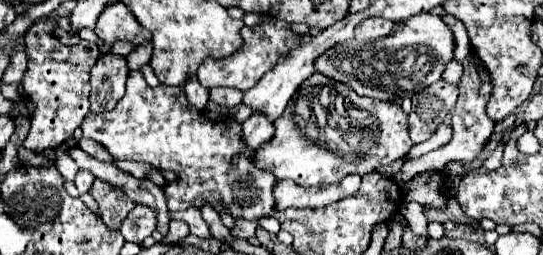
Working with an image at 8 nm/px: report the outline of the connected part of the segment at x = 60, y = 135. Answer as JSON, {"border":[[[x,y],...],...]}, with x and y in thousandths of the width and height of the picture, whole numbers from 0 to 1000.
{"border":[[[76,75],[61,90],[46,129],[46,208],[50,278],[39,318],[42,380],[61,412],[57,506],[42,576],[53,592],[101,584],[134,537],[134,514],[149,498],[157,451],[164,443],[164,278],[182,224],[182,192],[168,161],[145,161],[142,176],[116,176],[101,137],[101,75]]]}

